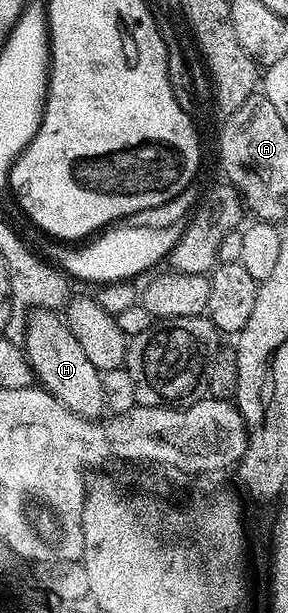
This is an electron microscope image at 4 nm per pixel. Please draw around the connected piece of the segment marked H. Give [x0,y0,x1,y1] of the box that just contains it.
[23,309,104,419]

